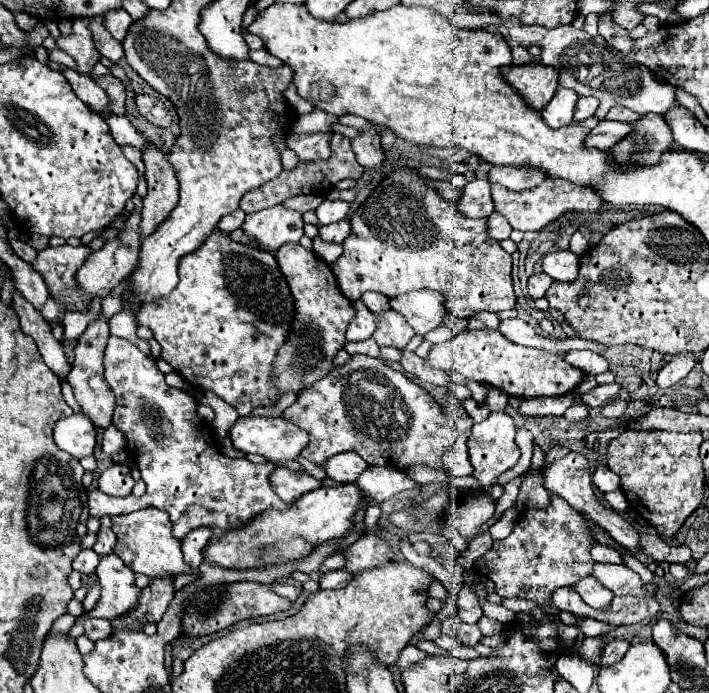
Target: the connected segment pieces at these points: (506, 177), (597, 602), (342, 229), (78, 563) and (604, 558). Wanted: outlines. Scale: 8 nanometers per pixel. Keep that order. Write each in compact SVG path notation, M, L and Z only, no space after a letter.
M492 167L488 171L490 183L500 183L502 187L510 191L528 191L538 187L546 175L542 171L530 171L530 169L514 169L514 167Z
M588 577L588 579L580 579L576 591L580 593L582 601L588 603L592 609L608 609L612 603L614 593L610 589L606 589L596 577Z
M348 219L320 227L320 237L324 241L332 241L332 243L342 243L348 237L348 233L350 233L350 221Z
M84 549L78 553L78 557L72 561L74 571L94 571L98 565L98 553L92 549Z
M594 543L594 547L592 547L592 557L594 557L594 561L598 561L598 563L616 563L616 565L624 563L624 559L622 559L622 555L620 555L618 551L614 551L614 549L606 547L606 545L600 545L600 543Z

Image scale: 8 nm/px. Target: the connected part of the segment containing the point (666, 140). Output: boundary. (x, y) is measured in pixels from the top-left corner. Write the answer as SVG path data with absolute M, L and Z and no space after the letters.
M642 115L632 127L634 135L628 135L612 149L618 163L658 163L662 151L672 149L674 137L662 115Z

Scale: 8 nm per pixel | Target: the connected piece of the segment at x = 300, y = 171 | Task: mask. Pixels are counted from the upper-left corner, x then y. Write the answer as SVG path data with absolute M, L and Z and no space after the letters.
M334 133L332 135L332 151L334 151L334 155L328 161L298 163L296 169L282 171L276 179L268 181L264 187L246 193L242 197L242 201L240 201L240 209L244 213L254 213L254 211L260 211L260 209L266 209L266 207L274 207L274 205L278 205L280 201L284 201L290 195L304 195L304 193L326 195L328 189L332 189L338 181L348 179L348 177L350 179L360 179L362 177L362 167L358 167L358 161L354 159L354 151L352 151L352 145L350 145L348 137L344 137L340 133Z

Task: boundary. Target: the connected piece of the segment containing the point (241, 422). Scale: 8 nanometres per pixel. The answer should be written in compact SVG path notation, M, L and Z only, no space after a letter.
M240 417L234 427L230 429L230 439L234 447L242 453L258 453L266 457L270 463L280 463L280 461L292 461L300 455L300 451L308 445L308 435L306 431L298 429L294 423L278 417Z

